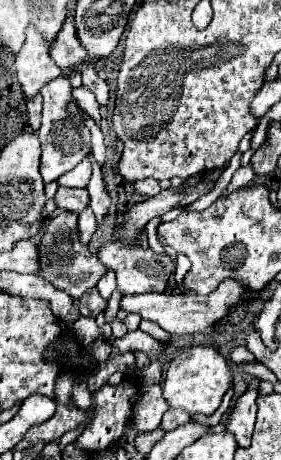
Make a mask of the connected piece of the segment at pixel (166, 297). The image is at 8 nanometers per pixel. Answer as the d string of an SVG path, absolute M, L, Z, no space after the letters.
M222 280L218 288L206 296L198 294L160 294L160 292L148 292L148 294L138 294L138 296L124 296L120 300L120 306L126 312L138 312L144 320L152 320L160 324L166 332L170 334L196 334L204 332L222 318L226 318L230 308L236 308L238 302L244 300L244 296L250 290L240 282L240 280Z

